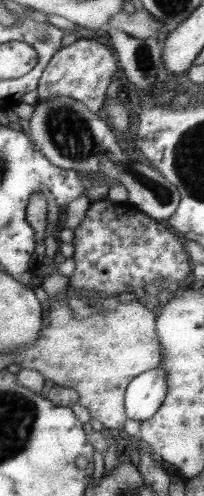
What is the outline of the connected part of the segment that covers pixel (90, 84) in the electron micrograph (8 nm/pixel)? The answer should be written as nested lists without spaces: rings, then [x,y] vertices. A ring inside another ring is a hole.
[[[71,38],[69,44],[65,43],[59,52],[55,52],[54,59],[51,60],[49,66],[43,72],[43,77],[37,89],[39,102],[49,101],[55,97],[69,97],[73,101],[85,105],[91,113],[101,115],[103,100],[105,100],[105,90],[107,90],[115,70],[117,70],[117,62],[115,62],[113,50],[109,50],[109,48],[93,39]]]

